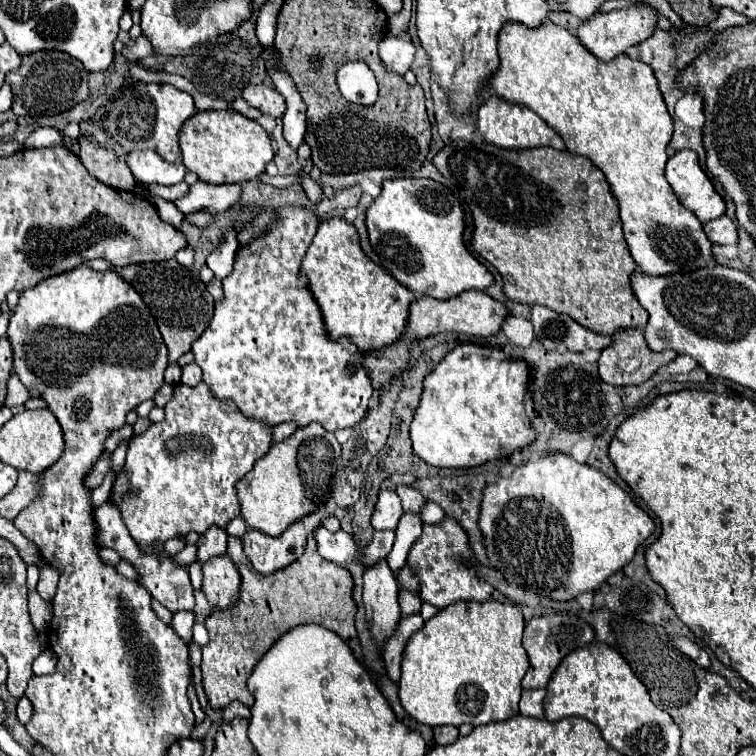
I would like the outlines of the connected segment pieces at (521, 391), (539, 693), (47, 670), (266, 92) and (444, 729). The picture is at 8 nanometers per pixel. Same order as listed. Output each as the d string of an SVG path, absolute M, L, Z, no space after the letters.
M459 344L425 378L421 404L411 422L413 450L421 460L439 468L473 468L509 456L515 450L523 450L537 438L533 426L535 404L531 394L529 366L523 360L507 358L501 348Z
M523 690L521 702L519 702L521 714L531 718L545 718L543 698L545 698L545 690Z
M43 650L37 660L33 662L33 672L39 676L39 674L51 674L55 670L55 664L57 664L57 658L55 658L55 652L53 650Z
M265 84L247 86L247 88L243 90L243 98L245 98L253 108L261 110L263 114L271 114L271 116L275 116L275 118L283 116L283 112L285 112L285 98L283 98L277 90L269 88L269 86L265 86Z
M437 726L435 732L435 744L453 744L459 736L459 730L455 726Z

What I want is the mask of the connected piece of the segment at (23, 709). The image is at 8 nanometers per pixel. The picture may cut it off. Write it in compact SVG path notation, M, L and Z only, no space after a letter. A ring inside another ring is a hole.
M23 696L23 698L19 700L19 704L17 704L17 718L25 724L25 722L29 722L31 716L33 716L33 704Z

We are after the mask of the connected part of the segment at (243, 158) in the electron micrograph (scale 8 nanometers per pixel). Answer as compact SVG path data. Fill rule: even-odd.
M235 110L195 112L179 132L179 148L187 170L209 184L235 184L263 174L265 164L273 160L269 134L255 122Z

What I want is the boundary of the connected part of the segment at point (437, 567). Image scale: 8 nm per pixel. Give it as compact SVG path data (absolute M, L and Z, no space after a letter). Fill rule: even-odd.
M445 514L439 524L423 524L423 534L413 542L407 554L407 566L413 566L421 586L421 600L435 608L445 608L457 600L489 600L495 590L477 574L475 556L469 546L469 534L457 524L453 514Z

